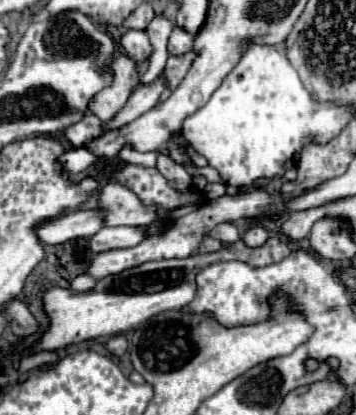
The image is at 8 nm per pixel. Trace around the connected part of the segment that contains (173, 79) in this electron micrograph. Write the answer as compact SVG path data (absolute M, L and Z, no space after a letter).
M190 51L190 53L186 53L186 55L178 55L178 57L174 57L174 55L168 57L164 75L166 75L166 79L168 79L168 87L170 87L170 89L176 89L176 87L182 83L182 79L184 79L184 75L188 73L188 69L190 69L194 57L196 57L194 51Z

